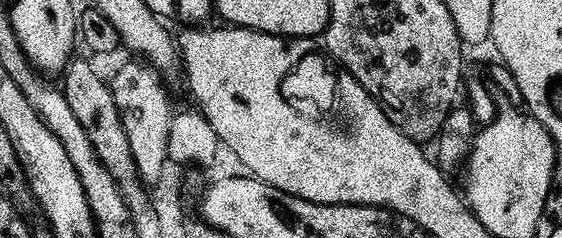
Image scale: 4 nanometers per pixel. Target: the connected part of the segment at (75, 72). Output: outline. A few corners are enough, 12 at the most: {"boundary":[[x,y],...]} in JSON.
{"boundary":[[68,61],[61,90],[121,190],[139,177],[110,84]]}

